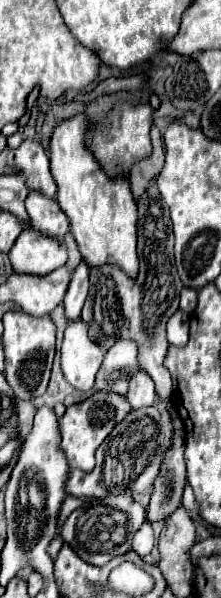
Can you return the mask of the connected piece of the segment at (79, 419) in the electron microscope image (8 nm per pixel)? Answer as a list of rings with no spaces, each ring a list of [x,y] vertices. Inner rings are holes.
[[[96,391],[92,397],[70,405],[66,413],[58,419],[60,423],[60,435],[62,435],[62,451],[68,459],[68,465],[72,469],[82,469],[82,471],[92,471],[94,469],[94,451],[100,447],[100,443],[110,435],[114,425],[118,425],[128,413],[132,411],[130,403],[126,397],[110,391]]]

